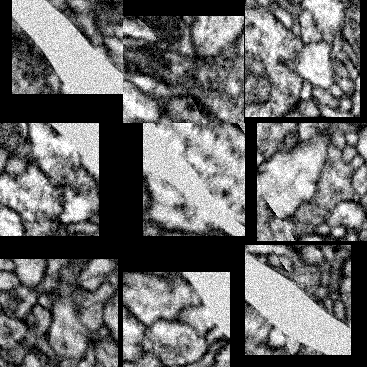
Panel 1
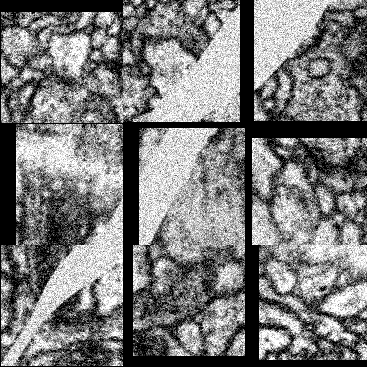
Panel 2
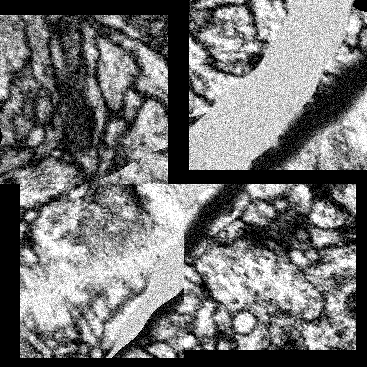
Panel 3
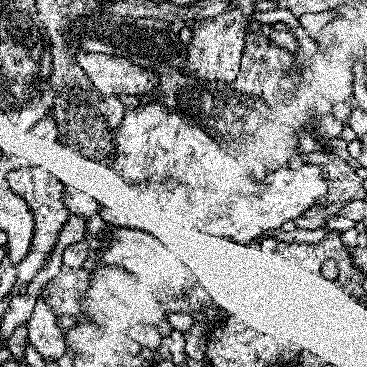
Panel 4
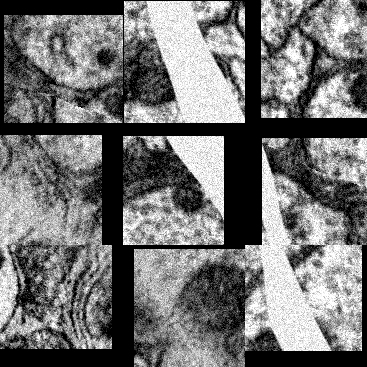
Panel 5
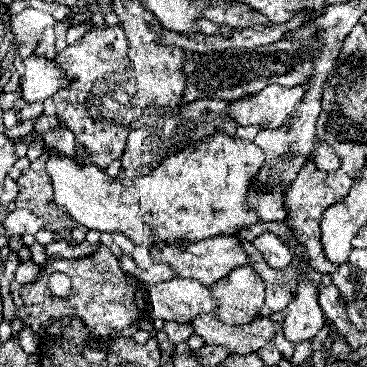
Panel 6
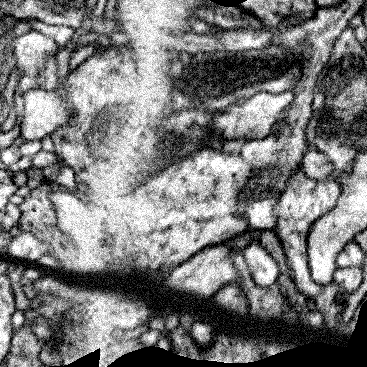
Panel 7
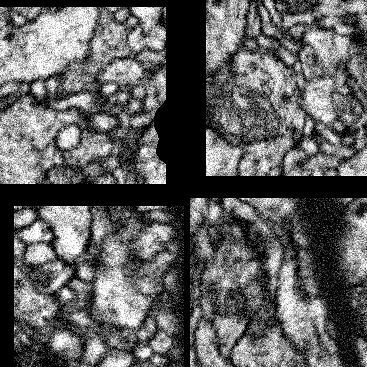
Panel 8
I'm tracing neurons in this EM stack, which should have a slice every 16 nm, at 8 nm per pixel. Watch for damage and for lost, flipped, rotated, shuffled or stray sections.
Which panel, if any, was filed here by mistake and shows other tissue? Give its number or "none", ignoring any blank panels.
5

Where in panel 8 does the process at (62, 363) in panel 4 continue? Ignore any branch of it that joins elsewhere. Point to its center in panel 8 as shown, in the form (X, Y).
(146, 334)

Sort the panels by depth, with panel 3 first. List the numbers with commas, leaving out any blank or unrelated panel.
3, 8, 1, 6, 7, 2, 4

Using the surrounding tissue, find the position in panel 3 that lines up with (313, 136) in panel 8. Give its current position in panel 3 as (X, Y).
(88, 309)

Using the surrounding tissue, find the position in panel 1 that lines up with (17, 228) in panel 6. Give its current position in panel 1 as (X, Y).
(349, 221)

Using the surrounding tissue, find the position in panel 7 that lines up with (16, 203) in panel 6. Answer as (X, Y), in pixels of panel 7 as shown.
(18, 226)

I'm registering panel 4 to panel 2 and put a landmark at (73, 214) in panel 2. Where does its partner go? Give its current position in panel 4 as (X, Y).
(155, 53)

